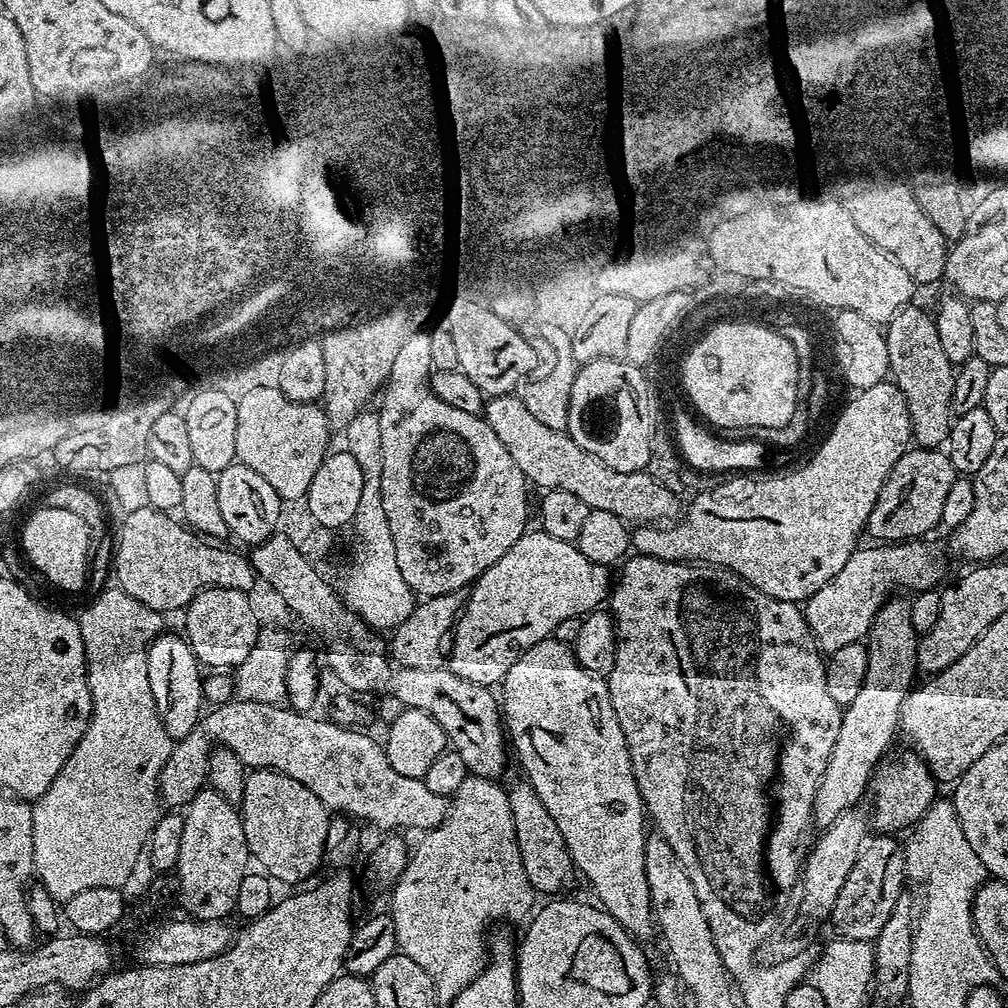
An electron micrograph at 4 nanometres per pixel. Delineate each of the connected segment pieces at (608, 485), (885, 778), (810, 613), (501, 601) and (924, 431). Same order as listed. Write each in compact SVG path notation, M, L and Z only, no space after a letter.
M519 395L491 397L484 405L482 416L488 421L490 430L498 434L502 446L510 450L514 466L522 470L529 485L537 484L540 490L566 490L582 498L589 510L607 510L636 526L668 522L681 511L682 504L676 501L679 500L677 493L659 485L648 472L619 472L607 468L601 460L594 458L594 454L582 450L567 431L550 430L538 422L538 418L526 410L526 402Z
M915 750L907 751L885 755L868 782L866 792L869 797L872 795L870 824L876 827L877 833L896 834L899 828L911 829L938 799L938 781L928 769L928 761Z
M912 538L907 542L884 542L879 546L872 546L876 548L864 548L865 546L857 547L856 551L850 554L850 558L846 558L846 566L842 566L842 570L838 570L838 574L834 574L834 578L830 578L830 582L826 582L826 586L822 586L822 590L818 590L815 592L815 594L813 594L813 596L809 596L807 600L803 601L802 611L804 613L804 617L810 626L812 637L816 639L816 645L820 647L821 653L830 654L834 650L842 650L842 646L850 646L851 644L861 643L861 641L867 637L870 626L876 617L876 612L880 609L880 607L883 606L884 601L889 599L891 592L888 591L891 590L892 584L897 584L897 586L900 588L912 588L911 591L913 593L927 592L937 587L936 583L939 582L940 575L943 574L944 568L942 565L940 565L940 560L938 557L936 557L935 550L932 548L927 548L924 543L925 541L923 539Z
M542 530L532 531L525 531L518 542L514 542L514 546L510 546L510 550L506 550L506 554L502 554L502 558L498 558L498 562L494 562L494 566L490 566L490 570L483 572L471 585L450 636L450 667L458 678L485 686L499 685L522 653L555 633L558 622L575 616L583 618L597 611L603 605L600 604L603 600L605 603L609 599L614 584L613 573L608 573L611 572L609 565L590 562L586 554L578 551L573 541L554 538Z
M909 306L902 309L893 320L888 321L884 337L886 338L886 350L888 351L888 370L900 393L904 396L910 436L921 448L939 449L947 441L948 432L952 428L954 413L952 408L952 395L956 373L950 358L946 358L942 351L942 341L938 339L936 321L928 316L917 306Z

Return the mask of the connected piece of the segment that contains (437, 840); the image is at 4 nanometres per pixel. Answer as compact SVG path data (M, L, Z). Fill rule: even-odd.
M469 775L468 780L462 782L462 786L458 786L455 796L451 797L450 800L448 820L452 822L456 820L456 832L454 829L448 828L449 826L441 827L439 830L425 831L423 835L421 835L424 837L417 842L416 848L414 844L414 855L409 859L408 865L404 867L403 874L401 874L399 879L397 879L395 884L391 885L390 888L390 892L392 892L390 915L394 922L397 949L399 949L406 958L414 958L414 962L418 962L418 966L422 966L422 970L426 970L426 974L430 974L430 978L436 983L437 1001L444 1006L451 1005L453 998L485 967L486 936L484 940L484 923L486 923L491 916L505 916L508 920L522 919L521 921L523 921L525 917L533 911L532 899L534 899L534 893L531 886L528 885L528 879L526 878L524 867L520 861L520 851L516 845L516 831L512 825L508 793L503 787L500 789L500 786L497 781L487 780L485 776Z

